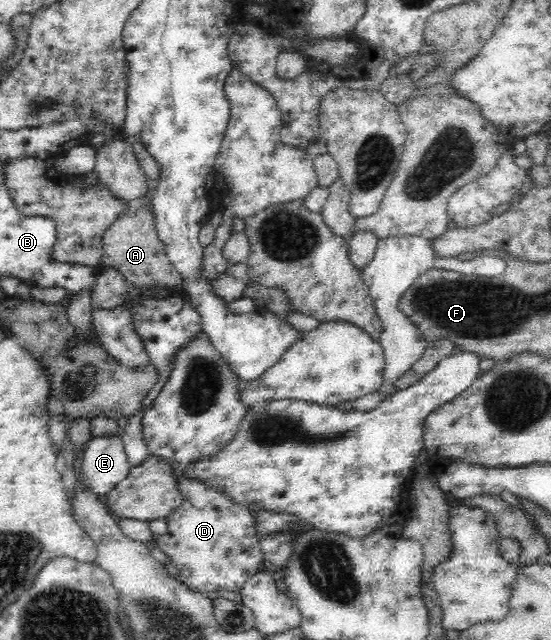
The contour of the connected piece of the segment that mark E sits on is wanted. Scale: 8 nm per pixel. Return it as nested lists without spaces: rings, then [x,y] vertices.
[[[121,429],[112,437],[94,437],[87,443],[79,477],[92,494],[104,496],[122,481],[131,465],[128,463]]]

